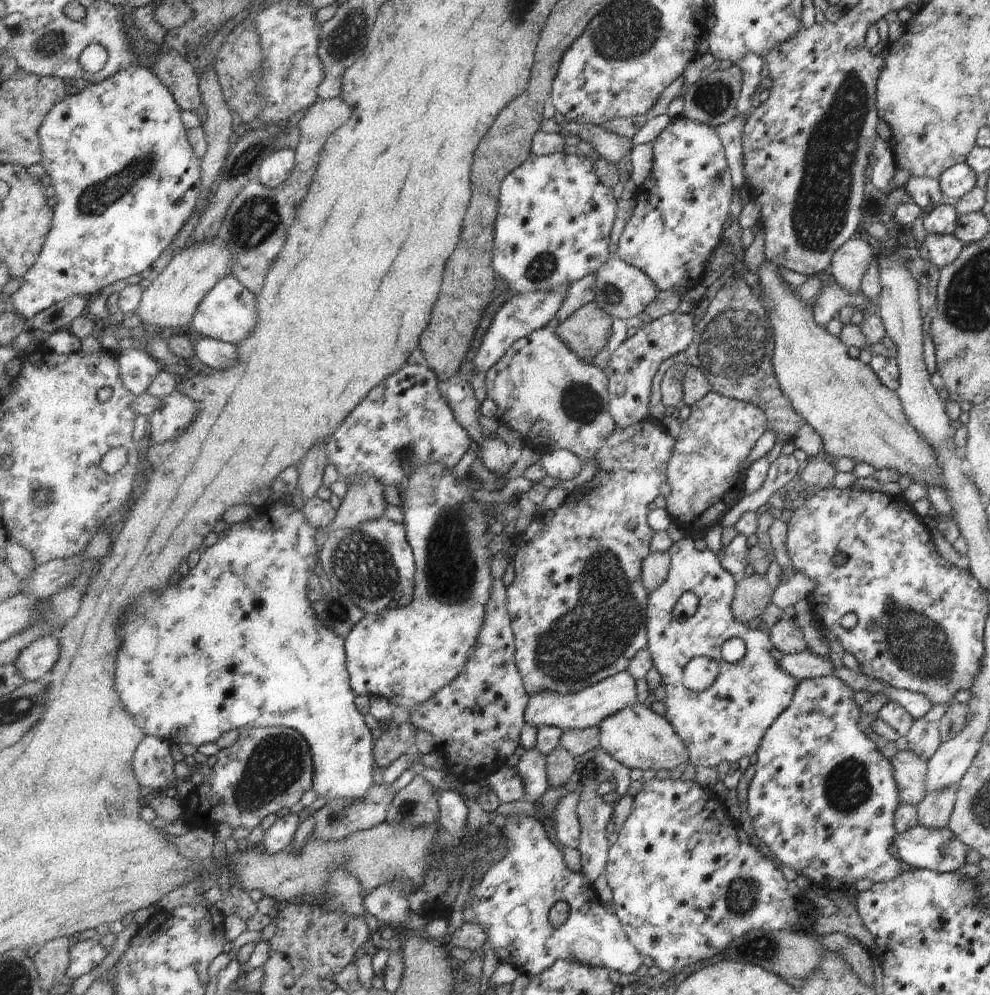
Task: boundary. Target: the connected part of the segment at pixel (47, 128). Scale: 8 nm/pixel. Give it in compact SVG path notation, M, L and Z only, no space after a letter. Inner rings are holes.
M136 65L124 69L101 83L91 83L89 86L76 93L63 102L57 104L42 123L38 133L42 144L42 166L51 178L51 184L55 187L57 199L54 206L54 222L51 226L42 254L35 265L23 276L20 287L7 298L10 306L24 319L32 319L41 312L53 307L55 304L71 299L73 296L83 295L87 298L103 288L108 288L119 281L125 281L131 276L143 274L145 270L154 268L154 264L166 252L173 239L179 234L179 230L190 220L197 208L198 196L201 194L202 166L201 159L197 157L193 146L188 140L188 130L183 126L181 111L174 94L159 79L153 68L140 68Z

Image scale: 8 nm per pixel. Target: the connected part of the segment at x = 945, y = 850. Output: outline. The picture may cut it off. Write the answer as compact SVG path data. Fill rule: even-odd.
M916 825L895 833L891 844L897 849L897 860L916 869L951 873L965 863L967 848L946 827L927 829Z

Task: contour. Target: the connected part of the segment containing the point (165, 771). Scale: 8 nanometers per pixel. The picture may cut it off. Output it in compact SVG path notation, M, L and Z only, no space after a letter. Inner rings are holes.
M146 735L134 759L134 772L138 784L150 790L163 790L174 786L177 778L173 772L173 764L175 760L171 754L171 743Z

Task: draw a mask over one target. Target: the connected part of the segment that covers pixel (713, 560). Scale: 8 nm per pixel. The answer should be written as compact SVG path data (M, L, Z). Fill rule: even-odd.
M684 538L681 542L674 544L672 555L673 568L670 570L668 580L655 593L650 594L648 608L648 650L662 678L661 683L665 685L664 702L666 706L669 706L665 717L682 738L694 767L713 768L719 762L727 762L731 765L741 757L749 757L757 752L767 728L791 703L799 681L782 672L777 662L769 656L770 644L766 629L761 627L750 630L743 622L731 616L730 604L734 599L734 588L737 582L722 568L717 554L709 549L699 552L699 548L695 548L695 538ZM688 591L699 598L699 609L693 618L681 622L673 616L673 613L676 603ZM732 637L738 637L745 644L746 652L739 662L728 664L721 659L720 647L725 640ZM698 657L709 658L717 666L715 681L702 692L691 691L684 684L686 667Z

